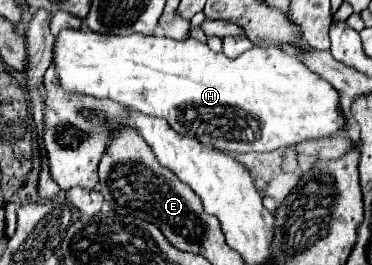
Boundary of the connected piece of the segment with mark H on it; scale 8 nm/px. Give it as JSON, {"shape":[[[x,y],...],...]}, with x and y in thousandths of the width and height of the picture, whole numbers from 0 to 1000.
{"shape":[[[169,106],[142,158],[137,242],[175,347],[266,377],[288,370],[352,415],[444,445],[470,498],[567,543],[599,574],[728,574],[820,528],[890,521],[927,483],[906,340],[841,279],[793,204],[745,174],[680,174],[642,219],[610,219],[599,196],[578,204],[556,166],[524,143],[465,151],[390,128],[309,136],[234,106]]]}

